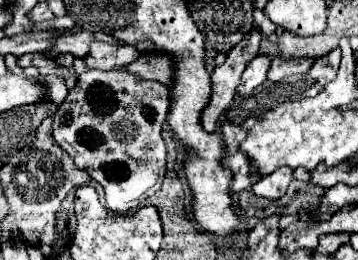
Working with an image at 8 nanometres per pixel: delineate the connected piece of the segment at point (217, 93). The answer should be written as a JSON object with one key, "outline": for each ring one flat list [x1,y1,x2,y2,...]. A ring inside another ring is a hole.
{"outline":[[252,30,250,38,242,40,240,48,234,48,228,54,226,62,212,72,212,94,200,116,200,124,206,132,218,130,218,120,232,104,236,96,236,86,240,84,240,76,246,70,248,62,260,52,260,42,260,30]]}

